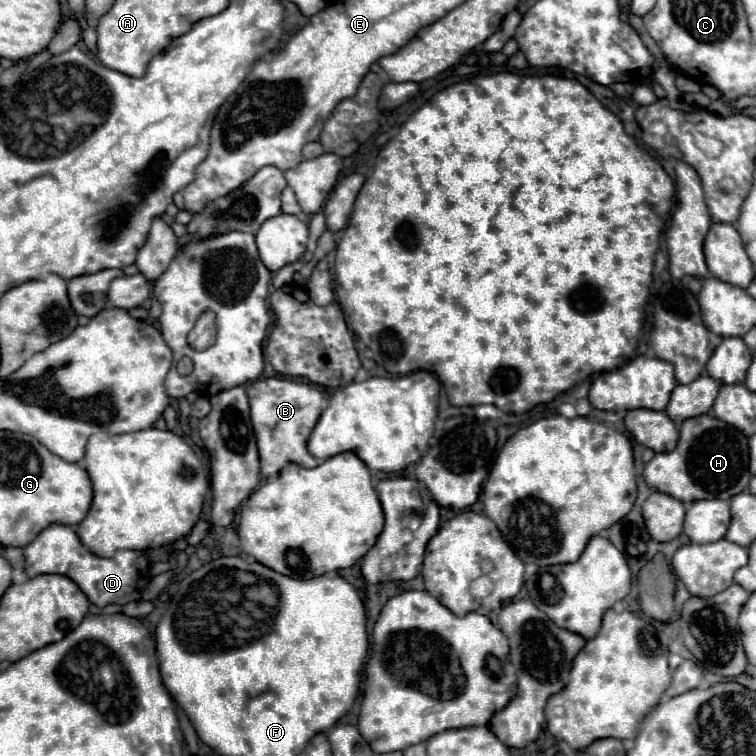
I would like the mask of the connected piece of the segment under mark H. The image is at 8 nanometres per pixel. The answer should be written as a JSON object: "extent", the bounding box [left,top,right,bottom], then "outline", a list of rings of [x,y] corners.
{"extent":[643,414,751,504],"outline":[[[713,414],[685,420],[677,448],[655,454],[653,460],[645,464],[643,478],[649,488],[665,492],[683,504],[705,498],[729,500],[737,492],[743,492],[751,480],[747,436],[723,420],[717,420]]]}

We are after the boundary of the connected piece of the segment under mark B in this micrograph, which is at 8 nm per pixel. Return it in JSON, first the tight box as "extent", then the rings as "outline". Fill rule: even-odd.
{"extent":[247,378,325,476],"outline":[[[263,378],[247,386],[247,396],[263,476],[279,474],[287,462],[295,462],[303,468],[319,466],[319,460],[307,452],[309,434],[315,428],[325,404],[323,394],[315,386],[287,378]]]}

